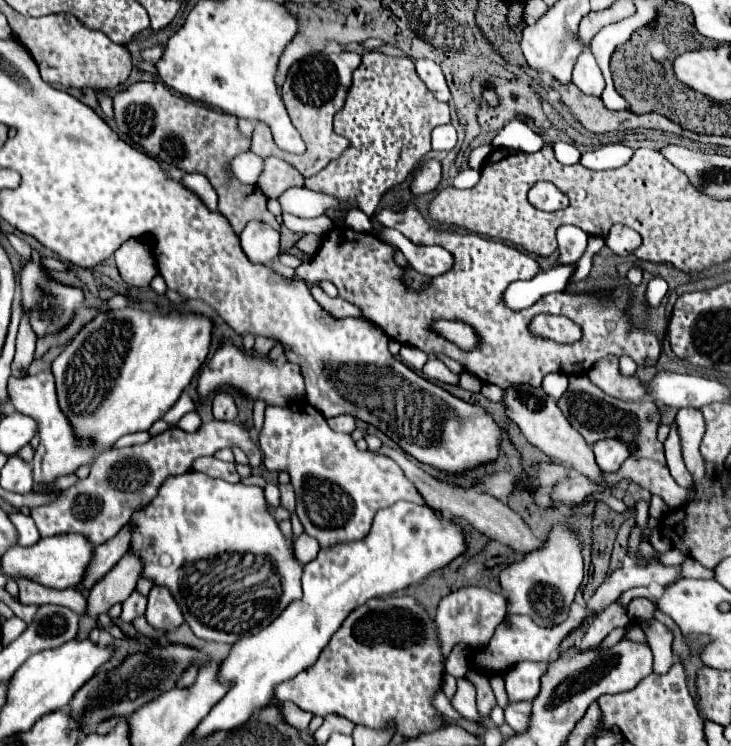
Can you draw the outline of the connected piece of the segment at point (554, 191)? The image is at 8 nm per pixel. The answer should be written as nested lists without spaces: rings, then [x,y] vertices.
[[[537,182],[528,192],[532,206],[544,212],[554,212],[568,206],[568,198],[553,183]]]

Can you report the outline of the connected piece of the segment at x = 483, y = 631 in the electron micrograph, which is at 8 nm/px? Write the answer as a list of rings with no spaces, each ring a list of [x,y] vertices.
[[[460,588],[448,596],[444,596],[436,608],[436,626],[438,626],[438,638],[444,656],[450,654],[452,646],[464,642],[472,648],[484,648],[488,644],[488,638],[492,638],[496,626],[502,622],[506,614],[506,598],[502,594],[490,592],[486,588]]]

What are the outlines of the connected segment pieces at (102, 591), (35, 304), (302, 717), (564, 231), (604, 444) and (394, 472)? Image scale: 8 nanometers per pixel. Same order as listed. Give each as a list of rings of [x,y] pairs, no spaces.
[[[126,554],[100,582],[92,586],[86,600],[86,612],[80,616],[80,630],[76,638],[88,638],[90,632],[98,628],[98,616],[108,612],[114,604],[124,602],[134,592],[140,570],[142,562],[138,556]]]
[[[32,248],[32,258],[22,262],[20,270],[20,302],[22,310],[26,312],[30,326],[34,328],[36,336],[46,336],[46,334],[58,334],[62,332],[74,318],[76,308],[84,300],[84,292],[78,286],[68,286],[58,280],[54,280],[50,274],[46,274],[46,266],[42,264],[42,254]]]
[[[284,702],[284,704],[282,704],[282,712],[284,712],[286,722],[288,722],[290,726],[298,728],[298,730],[306,730],[312,720],[312,714],[310,714],[310,712],[302,712],[302,708],[294,706],[292,702]]]
[[[576,226],[558,228],[558,262],[556,264],[576,264],[588,246],[588,236]]]
[[[604,438],[592,444],[592,450],[596,456],[596,464],[602,472],[618,472],[622,462],[630,456],[632,444],[626,444],[616,438]]]
[[[292,402],[286,408],[266,408],[260,448],[268,470],[290,474],[296,492],[296,514],[304,532],[316,538],[320,548],[364,538],[372,528],[374,514],[398,500],[426,506],[416,486],[392,458],[370,450],[360,452],[350,434],[334,432],[326,424],[326,418],[308,402]]]

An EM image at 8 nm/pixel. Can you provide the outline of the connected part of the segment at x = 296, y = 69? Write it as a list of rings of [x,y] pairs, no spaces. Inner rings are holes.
[[[356,52],[318,54],[318,56],[304,58],[300,62],[294,62],[290,66],[286,82],[282,86],[282,100],[286,104],[286,110],[288,110],[296,130],[302,134],[302,140],[306,142],[306,154],[294,156],[294,154],[278,150],[276,144],[272,142],[272,134],[268,132],[268,126],[264,126],[264,124],[256,124],[256,128],[254,128],[254,136],[252,136],[254,154],[258,154],[260,158],[278,156],[278,158],[290,162],[296,170],[300,170],[300,174],[304,178],[318,174],[322,168],[328,166],[328,162],[338,158],[346,150],[348,140],[344,140],[342,136],[332,132],[332,118],[344,106],[344,98],[346,98],[346,92],[352,82],[352,72],[358,68],[358,64],[360,64],[360,56]]]

